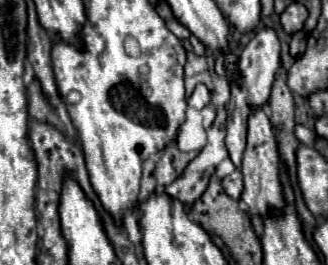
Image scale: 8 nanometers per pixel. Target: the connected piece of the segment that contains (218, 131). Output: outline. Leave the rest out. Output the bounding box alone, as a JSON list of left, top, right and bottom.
[165,107,229,207]

